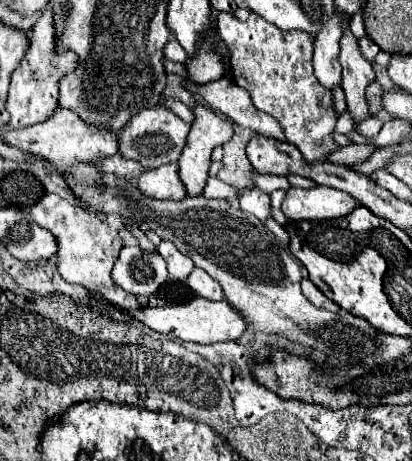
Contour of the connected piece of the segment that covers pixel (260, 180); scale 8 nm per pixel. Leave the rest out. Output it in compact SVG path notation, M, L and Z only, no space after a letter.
M252 172L252 184L256 188L260 188L264 194L270 194L274 192L276 188L284 188L288 190L290 184L284 176L274 176L274 174L258 174L258 172Z

